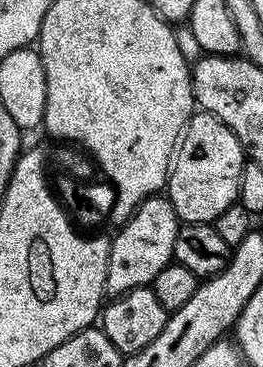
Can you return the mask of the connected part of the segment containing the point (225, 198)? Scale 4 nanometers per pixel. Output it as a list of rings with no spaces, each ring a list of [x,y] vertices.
[[[194,111],[181,133],[167,181],[167,198],[178,221],[182,225],[212,224],[227,206],[238,203],[239,178],[246,162],[239,138],[219,117]]]

